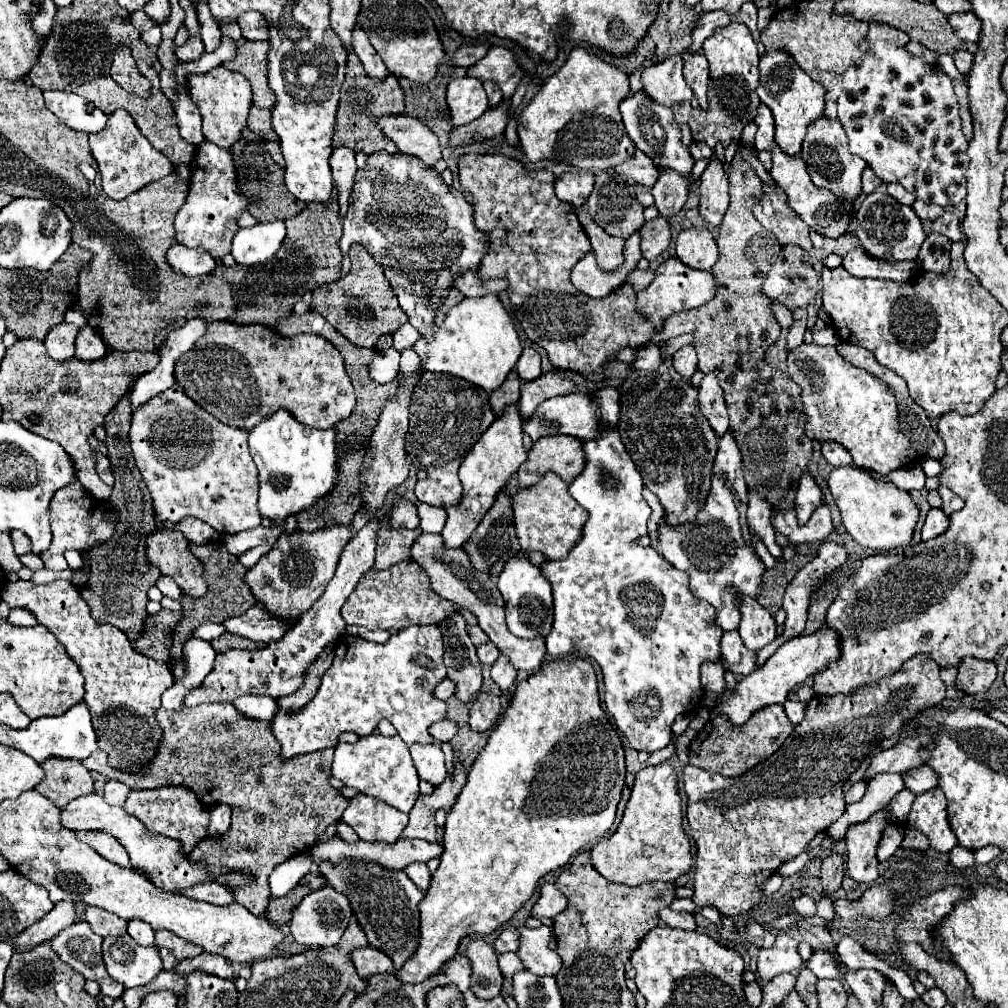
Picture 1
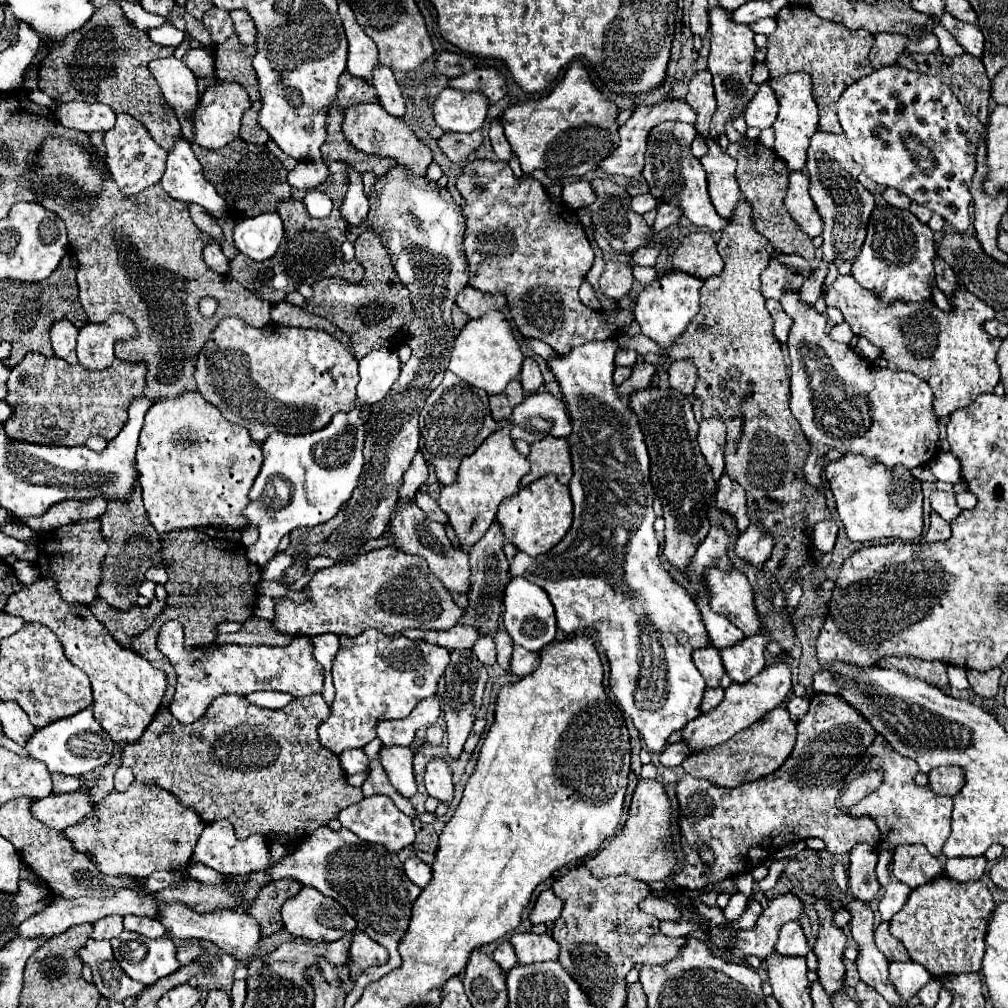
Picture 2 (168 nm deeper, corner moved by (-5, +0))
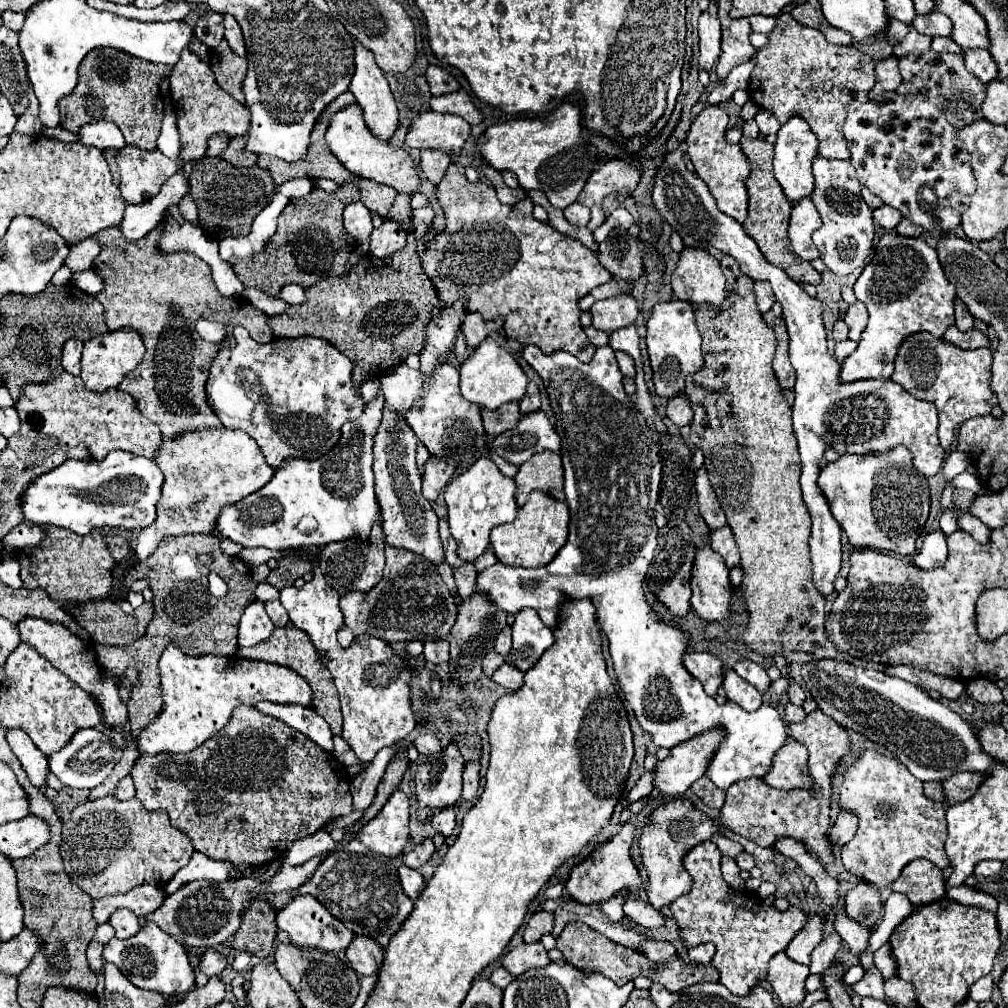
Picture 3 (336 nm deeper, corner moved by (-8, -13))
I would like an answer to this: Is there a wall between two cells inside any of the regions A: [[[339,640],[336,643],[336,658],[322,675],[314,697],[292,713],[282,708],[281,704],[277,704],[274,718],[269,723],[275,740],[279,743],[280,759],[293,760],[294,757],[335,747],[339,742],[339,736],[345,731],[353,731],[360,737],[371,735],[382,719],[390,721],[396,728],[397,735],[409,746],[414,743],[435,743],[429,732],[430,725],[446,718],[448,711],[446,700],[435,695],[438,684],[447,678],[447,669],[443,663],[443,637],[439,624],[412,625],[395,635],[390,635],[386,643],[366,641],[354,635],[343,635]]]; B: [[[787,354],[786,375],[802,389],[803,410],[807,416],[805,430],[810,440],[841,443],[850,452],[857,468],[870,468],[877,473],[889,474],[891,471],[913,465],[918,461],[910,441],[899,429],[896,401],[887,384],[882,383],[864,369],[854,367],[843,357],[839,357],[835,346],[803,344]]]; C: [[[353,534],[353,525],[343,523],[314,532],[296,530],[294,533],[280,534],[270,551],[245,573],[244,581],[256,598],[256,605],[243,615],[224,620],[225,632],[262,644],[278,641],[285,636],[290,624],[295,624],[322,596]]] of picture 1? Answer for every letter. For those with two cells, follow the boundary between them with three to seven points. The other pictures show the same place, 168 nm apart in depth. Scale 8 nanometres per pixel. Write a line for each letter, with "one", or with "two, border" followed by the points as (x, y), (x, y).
A: one
B: one
C: two, border (256, 604), (258, 603), (279, 620), (289, 624)

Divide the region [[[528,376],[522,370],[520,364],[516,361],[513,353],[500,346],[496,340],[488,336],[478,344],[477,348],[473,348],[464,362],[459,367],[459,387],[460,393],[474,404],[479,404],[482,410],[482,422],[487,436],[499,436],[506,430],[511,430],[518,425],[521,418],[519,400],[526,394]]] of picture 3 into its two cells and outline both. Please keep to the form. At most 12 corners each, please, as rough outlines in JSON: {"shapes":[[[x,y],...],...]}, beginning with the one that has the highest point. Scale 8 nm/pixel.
{"shapes":[[[488,336],[459,367],[460,393],[497,410],[526,394],[513,353]],[[519,401],[497,410],[482,410],[487,436],[499,436],[518,425]]]}

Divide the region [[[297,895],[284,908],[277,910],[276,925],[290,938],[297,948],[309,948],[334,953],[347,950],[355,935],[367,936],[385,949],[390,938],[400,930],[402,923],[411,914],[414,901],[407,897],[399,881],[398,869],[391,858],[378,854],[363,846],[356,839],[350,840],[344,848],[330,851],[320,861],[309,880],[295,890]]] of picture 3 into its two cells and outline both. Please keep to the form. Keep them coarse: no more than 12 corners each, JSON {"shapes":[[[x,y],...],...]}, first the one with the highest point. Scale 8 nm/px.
{"shapes":[[[356,839],[295,891],[383,949],[414,907]],[[296,895],[276,925],[297,948],[347,950],[355,934],[314,896]]]}

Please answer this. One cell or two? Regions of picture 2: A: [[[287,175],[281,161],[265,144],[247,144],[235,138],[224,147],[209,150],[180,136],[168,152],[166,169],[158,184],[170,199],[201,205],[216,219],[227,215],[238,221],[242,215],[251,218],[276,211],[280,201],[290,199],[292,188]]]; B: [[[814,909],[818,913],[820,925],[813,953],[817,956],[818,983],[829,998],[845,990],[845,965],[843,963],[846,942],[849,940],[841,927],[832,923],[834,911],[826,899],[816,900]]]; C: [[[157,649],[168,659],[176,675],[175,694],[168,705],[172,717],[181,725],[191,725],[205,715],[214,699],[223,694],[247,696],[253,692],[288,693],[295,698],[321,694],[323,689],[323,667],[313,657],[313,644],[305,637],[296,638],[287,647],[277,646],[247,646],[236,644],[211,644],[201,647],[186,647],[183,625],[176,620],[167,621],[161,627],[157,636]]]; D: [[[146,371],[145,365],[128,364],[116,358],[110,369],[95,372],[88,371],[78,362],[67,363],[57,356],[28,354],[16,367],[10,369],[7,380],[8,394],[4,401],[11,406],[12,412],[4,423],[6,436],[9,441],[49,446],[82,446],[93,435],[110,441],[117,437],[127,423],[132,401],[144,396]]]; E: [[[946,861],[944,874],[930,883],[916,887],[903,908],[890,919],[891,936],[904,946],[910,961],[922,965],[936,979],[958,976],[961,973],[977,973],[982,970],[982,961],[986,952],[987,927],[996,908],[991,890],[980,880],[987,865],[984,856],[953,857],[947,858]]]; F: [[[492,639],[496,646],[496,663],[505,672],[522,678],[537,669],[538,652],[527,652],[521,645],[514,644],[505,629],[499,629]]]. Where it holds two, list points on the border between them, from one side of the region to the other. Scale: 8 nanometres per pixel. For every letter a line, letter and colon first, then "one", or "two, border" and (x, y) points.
A: two, border (190, 142), (190, 148), (201, 166), (203, 176), (223, 199), (226, 205), (226, 214)
B: one
C: one
D: one
E: two, border (943, 875), (959, 882), (979, 880)
F: two, border (514, 644), (510, 659), (507, 662), (510, 671)

